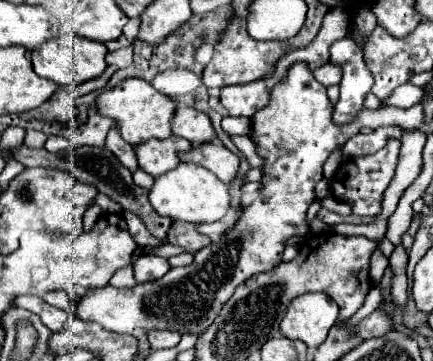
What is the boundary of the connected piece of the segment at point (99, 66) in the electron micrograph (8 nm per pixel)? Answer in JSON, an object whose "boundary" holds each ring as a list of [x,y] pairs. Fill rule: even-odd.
{"boundary":[[[61,32],[59,36],[55,36],[55,40],[47,40],[47,44],[43,44],[43,48],[35,48],[35,52],[31,52],[31,62],[33,62],[37,76],[49,78],[49,80],[57,82],[59,86],[77,86],[77,84],[83,84],[83,82],[99,76],[105,70],[105,66],[107,66],[105,54],[107,54],[105,44],[87,40],[85,36]]]}

